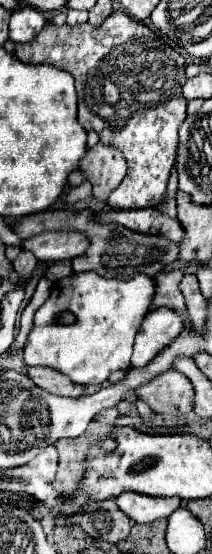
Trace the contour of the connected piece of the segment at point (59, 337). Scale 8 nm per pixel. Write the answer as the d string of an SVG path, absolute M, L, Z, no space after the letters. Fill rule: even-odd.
M73 273L71 275L71 301L67 295L61 293L59 287L51 289L49 299L37 309L35 319L33 319L33 329L27 335L25 347L23 347L23 357L29 367L51 367L67 375L71 381L81 383L81 385L95 385L95 383L105 383L109 375L117 369L129 369L131 367L131 351L133 351L133 339L135 333L149 311L149 305L155 295L155 279L147 277L143 273L135 275L133 279L119 281L119 279L105 279L97 273ZM71 311L75 315L73 325L61 325L59 315Z

